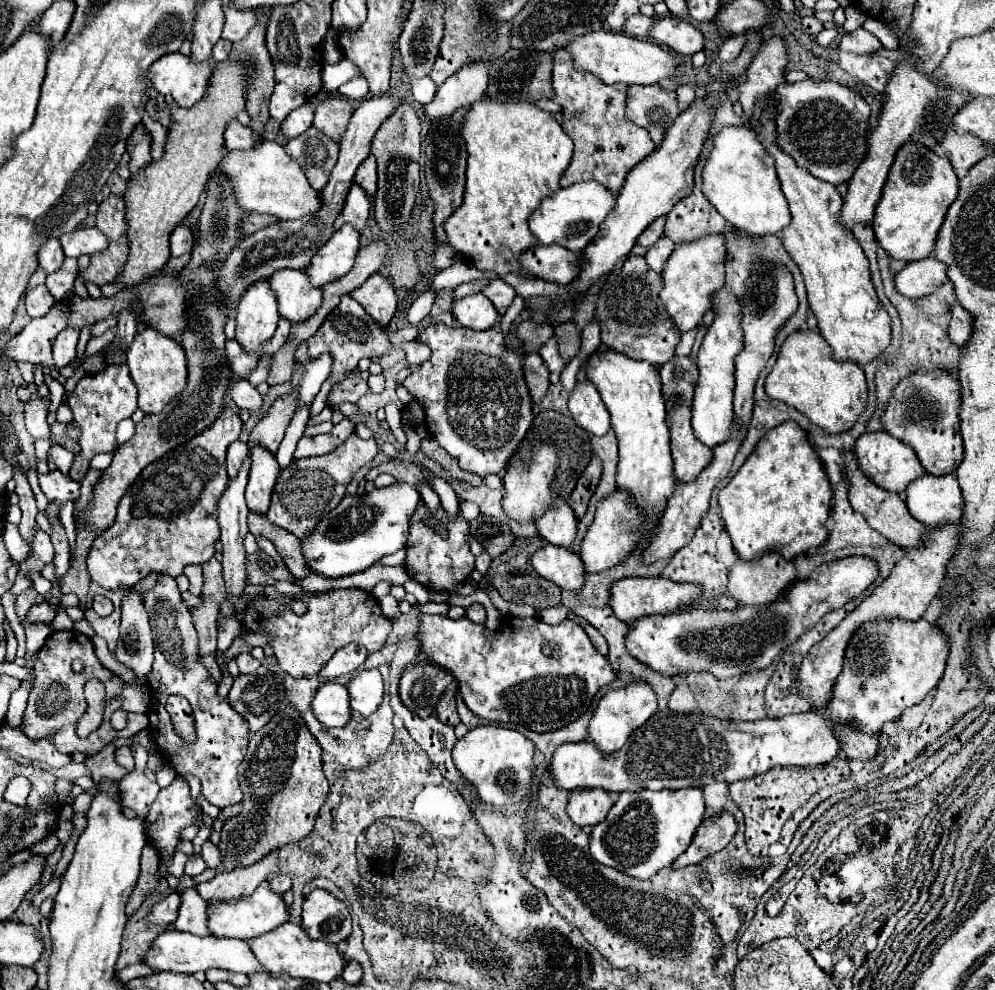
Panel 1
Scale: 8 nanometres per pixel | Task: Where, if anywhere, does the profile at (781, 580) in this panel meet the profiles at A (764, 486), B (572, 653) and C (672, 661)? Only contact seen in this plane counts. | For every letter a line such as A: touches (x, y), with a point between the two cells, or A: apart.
A: touches (764, 554)
B: apart
C: touches (768, 604)

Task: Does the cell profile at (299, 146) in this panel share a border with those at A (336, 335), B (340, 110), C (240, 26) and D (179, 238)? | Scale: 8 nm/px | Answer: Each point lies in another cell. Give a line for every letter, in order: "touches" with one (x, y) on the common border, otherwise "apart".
A: apart
B: touches (325, 134)
C: apart
D: apart

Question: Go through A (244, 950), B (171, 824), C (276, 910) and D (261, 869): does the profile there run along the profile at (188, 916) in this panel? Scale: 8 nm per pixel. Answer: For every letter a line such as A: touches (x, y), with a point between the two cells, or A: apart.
A: touches (190, 932)
B: apart
C: touches (207, 919)
D: touches (201, 896)

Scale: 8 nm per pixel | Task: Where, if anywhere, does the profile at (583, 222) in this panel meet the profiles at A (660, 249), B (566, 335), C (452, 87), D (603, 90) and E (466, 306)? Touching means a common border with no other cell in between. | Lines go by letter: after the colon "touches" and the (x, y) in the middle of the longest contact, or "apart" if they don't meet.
A: apart
B: apart
C: apart
D: touches (591, 180)
E: apart

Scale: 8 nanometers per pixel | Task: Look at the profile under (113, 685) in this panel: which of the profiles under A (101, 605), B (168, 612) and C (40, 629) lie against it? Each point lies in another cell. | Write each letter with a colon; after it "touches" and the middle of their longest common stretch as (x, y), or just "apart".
A: apart
B: touches (148, 721)
C: touches (45, 641)

